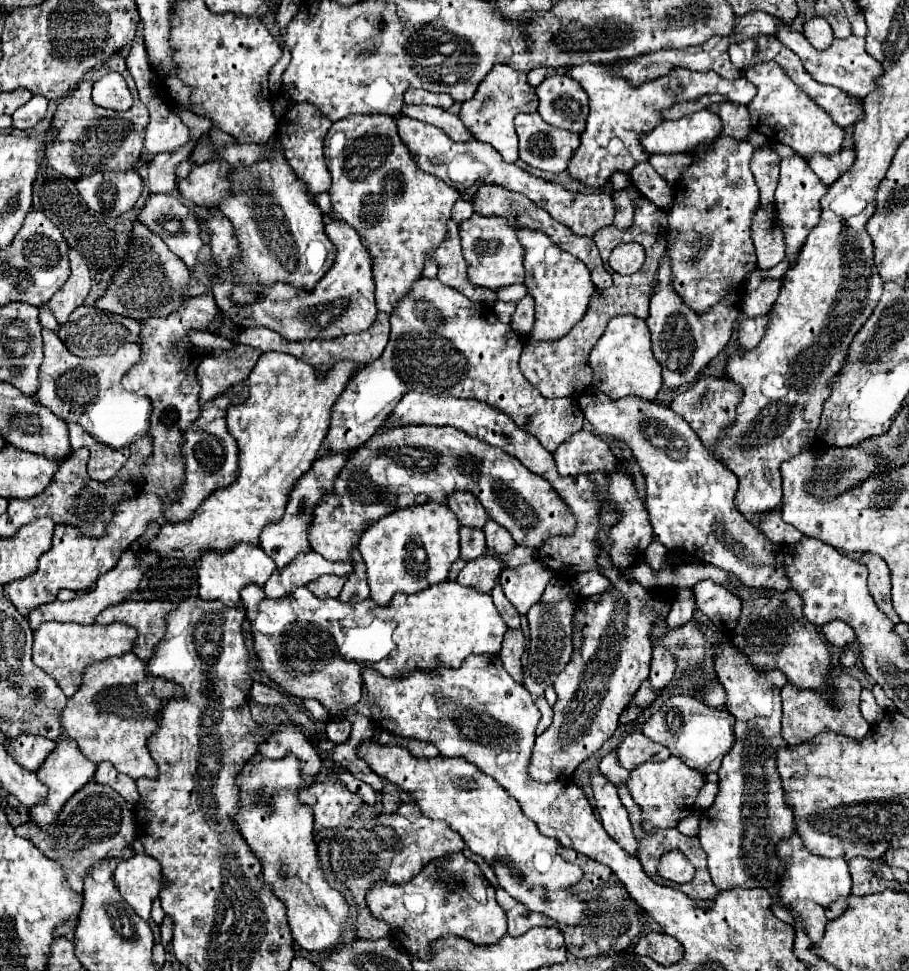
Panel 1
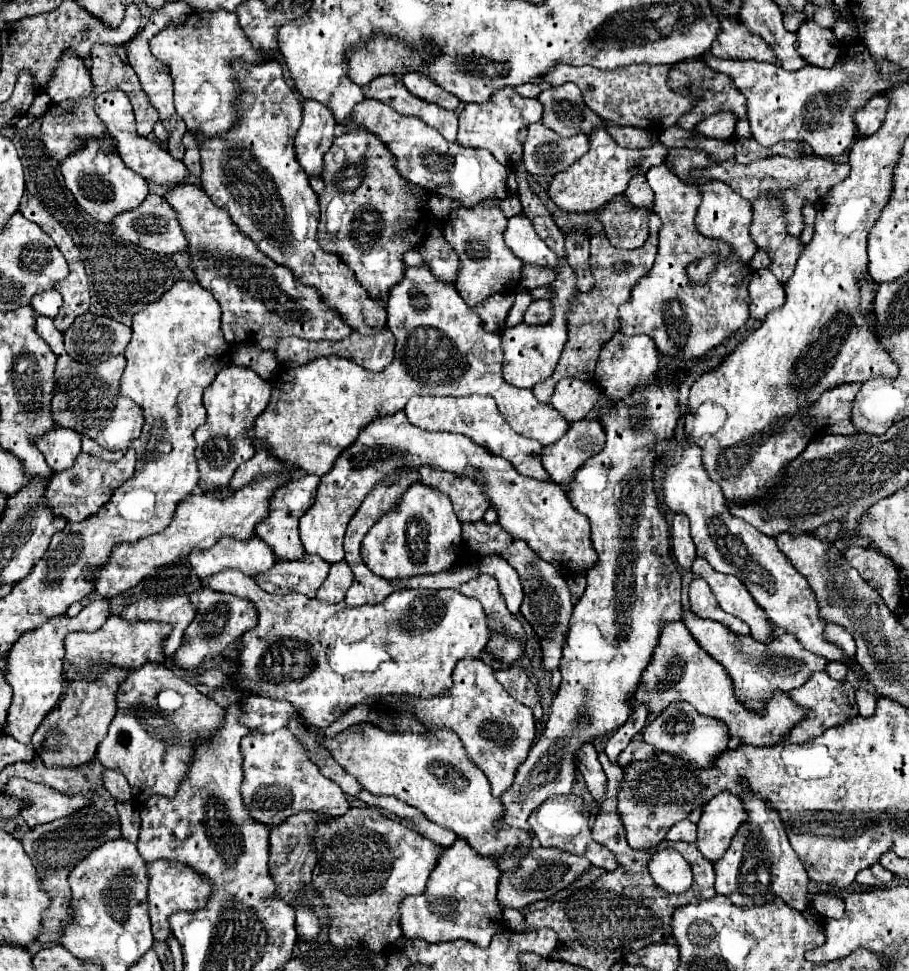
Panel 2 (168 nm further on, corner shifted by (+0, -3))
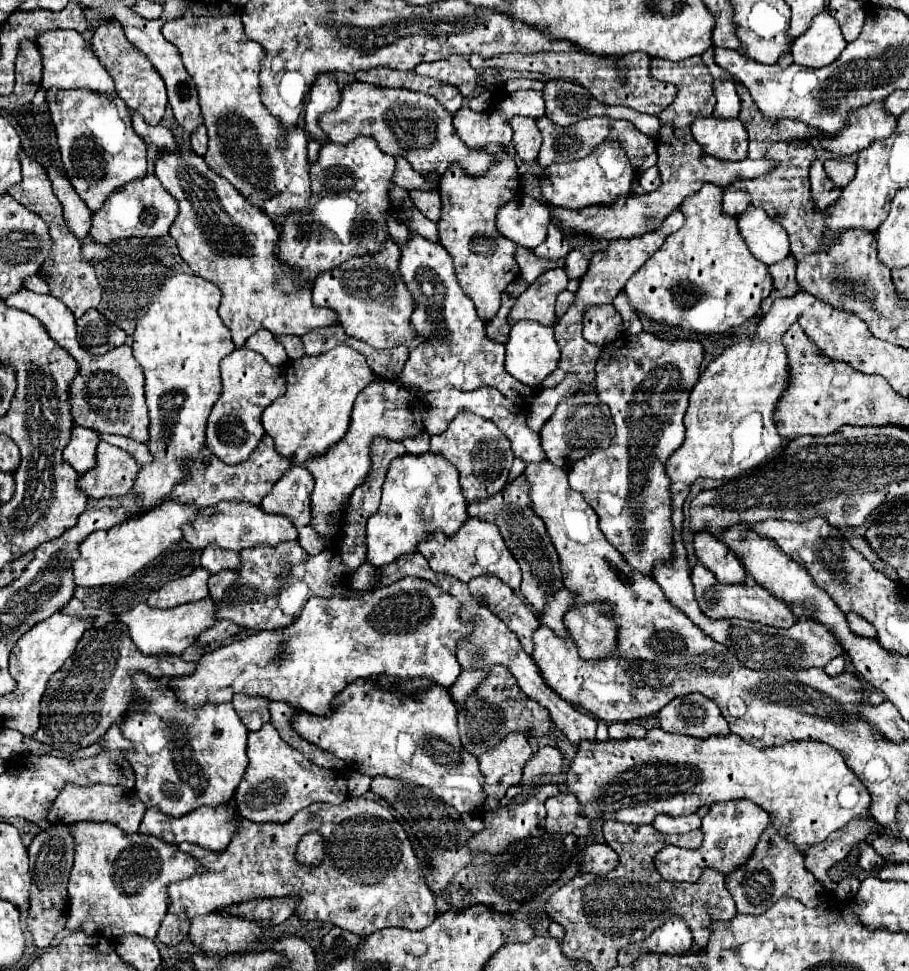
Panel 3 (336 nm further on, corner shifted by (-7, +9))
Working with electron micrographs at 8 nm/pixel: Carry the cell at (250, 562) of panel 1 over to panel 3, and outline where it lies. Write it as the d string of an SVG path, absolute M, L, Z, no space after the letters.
M219 502L215 506L203 508L193 524L185 524L183 536L195 550L205 550L205 546L219 546L223 550L241 552L245 548L255 548L263 544L277 546L287 540L297 540L297 530L287 518L265 514L261 506L247 502Z

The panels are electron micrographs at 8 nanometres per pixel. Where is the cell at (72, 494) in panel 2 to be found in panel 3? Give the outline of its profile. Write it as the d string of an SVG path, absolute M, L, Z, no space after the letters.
M107 442L97 446L97 462L87 474L79 474L79 486L89 500L125 496L137 476L139 464L133 456Z

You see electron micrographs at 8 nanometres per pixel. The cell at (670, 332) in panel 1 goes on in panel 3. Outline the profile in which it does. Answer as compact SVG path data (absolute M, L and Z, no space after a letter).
M713 184L701 186L697 194L681 202L679 210L685 216L685 224L675 234L667 236L665 244L653 254L653 258L649 258L649 262L645 262L645 266L641 266L641 270L637 270L637 274L633 274L625 284L625 294L631 308L657 324L683 328L687 332L697 334L705 330L709 332L711 330L709 322L713 322L715 328L715 320L723 320L723 332L733 326L741 326L747 318L759 312L761 300L767 298L773 288L767 264L761 264L761 260L757 260L749 252L745 240L739 234L737 220L721 212L721 188Z

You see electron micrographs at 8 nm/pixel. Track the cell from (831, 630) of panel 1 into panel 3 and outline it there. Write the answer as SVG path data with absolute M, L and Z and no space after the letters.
M849 612L849 614L847 614L847 622L849 622L849 628L851 628L857 636L863 636L863 638L875 638L875 628L873 628L869 622L865 622L861 616Z

